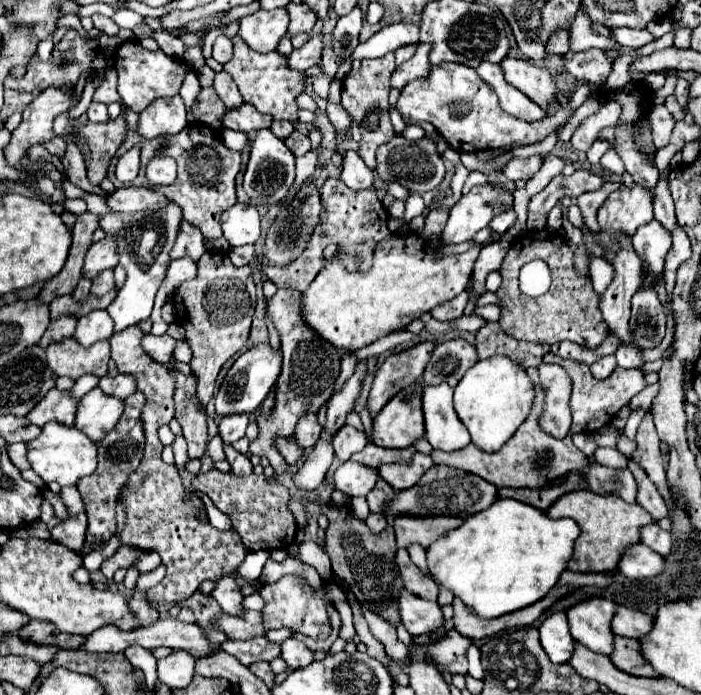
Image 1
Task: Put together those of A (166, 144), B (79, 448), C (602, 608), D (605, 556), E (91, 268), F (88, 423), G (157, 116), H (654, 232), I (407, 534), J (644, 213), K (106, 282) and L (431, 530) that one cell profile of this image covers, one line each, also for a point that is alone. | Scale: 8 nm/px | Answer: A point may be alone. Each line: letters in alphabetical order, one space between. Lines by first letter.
A
B
C
D
E
F
G
H
I L
J
K

